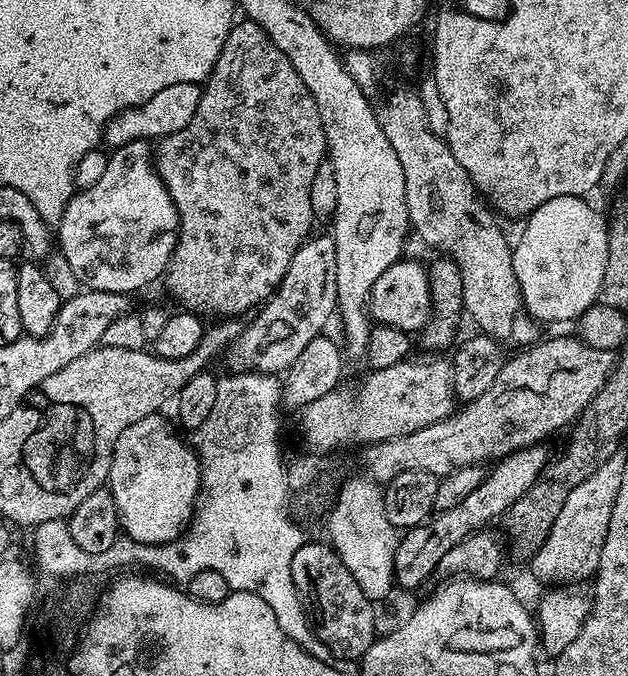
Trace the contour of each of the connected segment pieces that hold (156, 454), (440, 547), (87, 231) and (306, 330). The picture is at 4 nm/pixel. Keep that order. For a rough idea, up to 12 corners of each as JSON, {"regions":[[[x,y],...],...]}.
{"regions":[[[157,414],[118,438],[108,471],[123,535],[177,540],[200,457]],[[544,446],[501,456],[458,506],[396,541],[396,584],[420,588],[462,538],[540,477]],[[147,139],[70,197],[59,255],[85,289],[157,283],[180,216]],[[309,235],[231,343],[287,373],[337,311],[337,247]]]}

